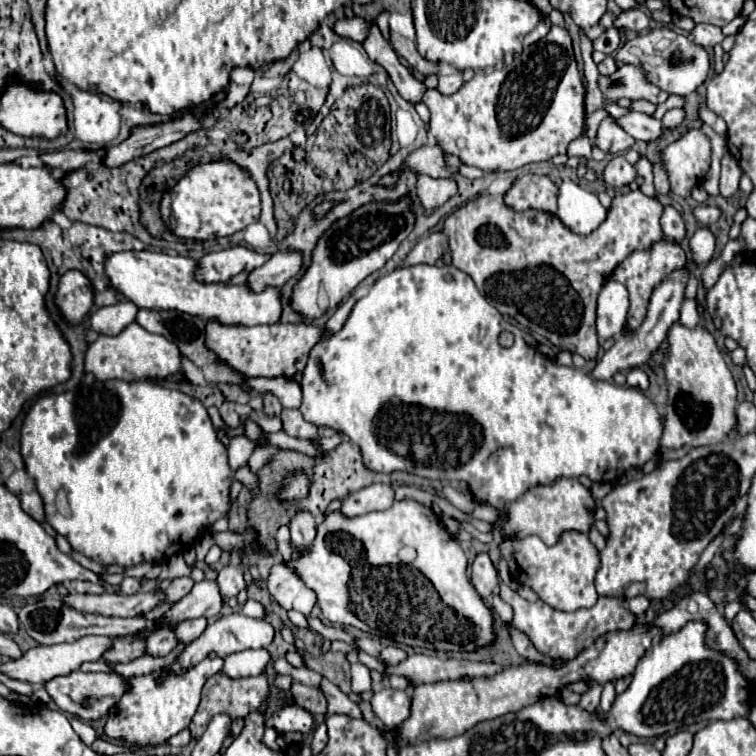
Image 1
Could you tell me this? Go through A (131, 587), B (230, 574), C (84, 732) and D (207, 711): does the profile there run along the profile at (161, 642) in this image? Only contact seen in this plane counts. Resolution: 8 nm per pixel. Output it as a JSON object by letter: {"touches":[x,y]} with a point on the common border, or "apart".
{"A":"apart","B":"apart","C":"apart","D":"apart"}

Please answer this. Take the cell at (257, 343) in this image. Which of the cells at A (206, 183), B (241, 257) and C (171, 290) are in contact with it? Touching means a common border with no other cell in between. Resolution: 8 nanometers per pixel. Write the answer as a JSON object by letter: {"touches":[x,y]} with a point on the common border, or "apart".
{"A":"apart","B":"apart","C":{"touches":[240,323]}}

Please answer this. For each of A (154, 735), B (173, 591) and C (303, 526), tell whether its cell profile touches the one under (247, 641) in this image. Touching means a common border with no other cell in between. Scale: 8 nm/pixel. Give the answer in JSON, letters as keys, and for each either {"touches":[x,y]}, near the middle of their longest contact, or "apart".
{"A":{"touches":[192,666]},"B":"apart","C":"apart"}

